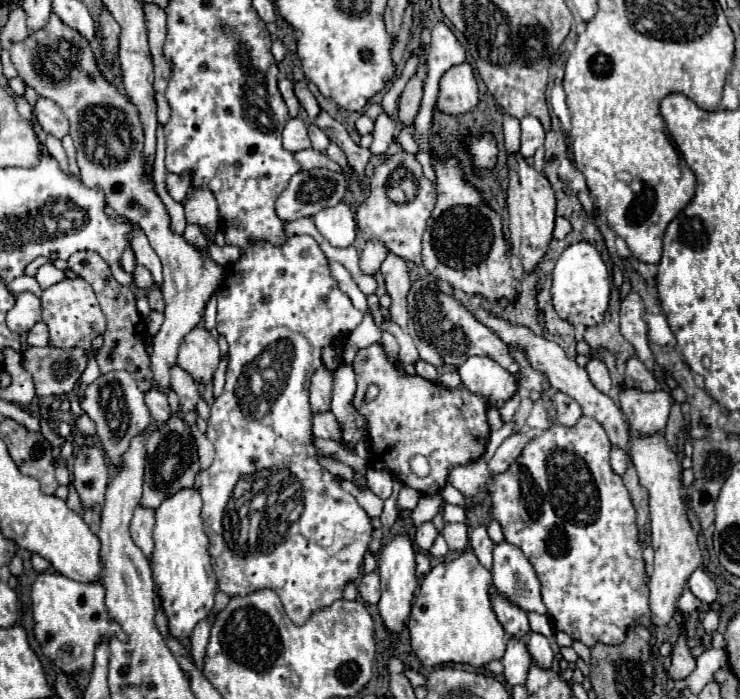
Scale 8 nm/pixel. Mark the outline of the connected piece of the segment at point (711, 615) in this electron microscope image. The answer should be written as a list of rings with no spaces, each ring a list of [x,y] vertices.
[[[710,608],[702,620],[702,625],[706,633],[711,634],[717,631],[719,626],[719,614],[716,610]]]

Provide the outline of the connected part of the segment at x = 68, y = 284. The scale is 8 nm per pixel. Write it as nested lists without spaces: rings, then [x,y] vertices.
[[[66,277],[64,281],[54,283],[52,287],[44,289],[40,295],[42,301],[42,323],[48,327],[50,345],[60,349],[74,349],[80,347],[86,351],[88,357],[96,357],[92,349],[92,341],[106,331],[106,315],[100,309],[100,303],[92,291],[92,287],[80,277]]]

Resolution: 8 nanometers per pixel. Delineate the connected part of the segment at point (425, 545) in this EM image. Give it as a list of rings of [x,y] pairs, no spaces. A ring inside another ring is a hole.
[[[422,523],[414,535],[414,543],[422,549],[422,551],[428,551],[430,545],[434,543],[434,539],[438,537],[438,531],[434,529],[432,523]]]

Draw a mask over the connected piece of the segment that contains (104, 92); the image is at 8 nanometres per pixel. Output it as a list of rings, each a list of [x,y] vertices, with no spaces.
[[[56,15],[44,29],[30,33],[24,41],[10,47],[10,57],[18,69],[20,79],[30,85],[38,95],[52,99],[68,117],[72,129],[80,167],[80,181],[86,187],[100,187],[104,191],[106,203],[122,217],[138,223],[146,233],[152,249],[158,253],[164,269],[162,295],[166,301],[164,323],[154,335],[150,369],[152,369],[152,389],[160,391],[162,385],[170,385],[170,369],[176,365],[178,347],[188,331],[192,331],[204,313],[204,307],[224,281],[224,269],[212,259],[202,257],[184,237],[170,231],[168,213],[154,191],[154,183],[146,181],[146,167],[142,157],[142,127],[136,119],[136,107],[122,97],[114,85],[106,83],[94,61],[94,53],[88,41],[70,27],[64,27]]]

